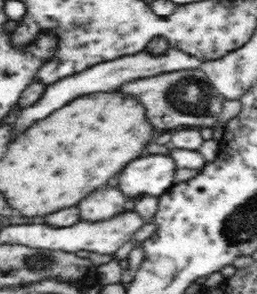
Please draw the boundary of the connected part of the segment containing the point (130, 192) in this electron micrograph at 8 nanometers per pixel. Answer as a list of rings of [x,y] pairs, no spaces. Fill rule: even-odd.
[[[171,155],[140,157],[124,167],[118,177],[118,187],[127,199],[143,195],[158,198],[176,183],[174,173],[177,168]]]

